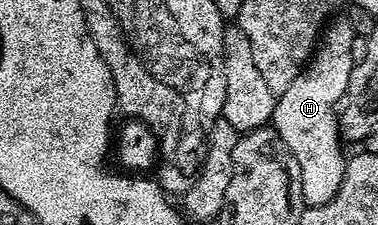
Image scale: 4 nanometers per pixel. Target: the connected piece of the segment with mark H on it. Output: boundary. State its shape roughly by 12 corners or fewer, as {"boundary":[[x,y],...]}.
{"boundary":[[344,16],[277,95],[272,125],[300,164],[306,206],[346,175],[338,101],[355,37]]}

